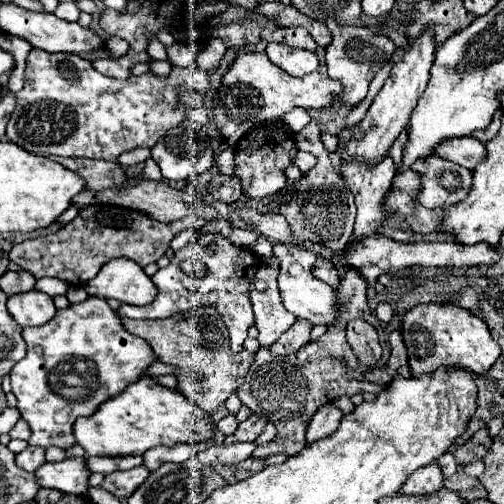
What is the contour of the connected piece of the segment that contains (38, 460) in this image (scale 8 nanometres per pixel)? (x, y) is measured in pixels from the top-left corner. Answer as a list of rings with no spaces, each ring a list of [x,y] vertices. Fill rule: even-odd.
[[[28,446],[24,452],[20,452],[16,456],[16,464],[20,468],[24,468],[26,472],[36,472],[44,462],[46,462],[44,448],[38,448],[38,446]]]

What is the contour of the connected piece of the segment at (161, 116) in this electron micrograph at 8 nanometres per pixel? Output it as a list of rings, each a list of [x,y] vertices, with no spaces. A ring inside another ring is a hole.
[[[36,48],[26,58],[24,76],[24,88],[16,94],[18,102],[6,128],[10,142],[32,154],[44,152],[112,162],[126,150],[138,146],[152,148],[168,128],[186,120],[184,110],[178,108],[178,88],[184,82],[200,94],[210,88],[208,72],[200,68],[174,66],[166,78],[146,74],[116,80],[96,74],[92,64],[82,56],[46,54]],[[26,82],[30,84],[26,86]]]

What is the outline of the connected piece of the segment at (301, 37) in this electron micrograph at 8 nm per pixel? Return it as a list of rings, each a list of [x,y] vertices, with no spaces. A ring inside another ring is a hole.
[[[278,28],[278,30],[271,31],[264,29],[260,38],[266,42],[277,42],[286,44],[290,48],[304,48],[304,50],[316,50],[316,42],[312,40],[312,36],[308,34],[306,28]]]

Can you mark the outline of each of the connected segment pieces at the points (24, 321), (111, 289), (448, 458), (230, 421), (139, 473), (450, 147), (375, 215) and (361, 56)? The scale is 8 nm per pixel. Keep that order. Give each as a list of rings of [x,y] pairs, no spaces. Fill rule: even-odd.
[[[38,290],[20,292],[8,298],[8,310],[20,326],[40,326],[46,324],[56,308],[48,294]]]
[[[128,258],[106,262],[100,272],[84,286],[90,296],[116,298],[124,304],[144,306],[156,298],[156,286],[146,272]]]
[[[452,452],[442,454],[442,456],[438,458],[438,464],[442,466],[442,470],[444,470],[444,476],[446,476],[446,478],[450,478],[450,476],[458,470],[458,462],[456,462],[456,456],[454,456]]]
[[[232,414],[224,416],[224,418],[218,422],[218,430],[220,430],[224,436],[232,434],[232,432],[236,430],[236,426],[238,426],[238,420],[236,420],[236,416],[232,416]]]
[[[142,464],[138,468],[132,470],[124,470],[124,472],[112,472],[110,476],[104,476],[102,488],[106,488],[108,492],[112,492],[118,498],[128,498],[130,494],[136,492],[136,488],[150,476],[150,470]]]
[[[472,136],[450,138],[436,148],[436,154],[454,162],[454,164],[460,164],[460,166],[466,166],[468,170],[472,170],[478,162],[484,160],[486,144]]]
[[[390,154],[382,158],[376,168],[366,168],[366,164],[342,164],[342,176],[356,198],[356,224],[352,240],[374,234],[382,224],[382,198],[386,196],[392,176],[394,160]]]
[[[334,18],[326,20],[326,26],[332,34],[332,42],[326,46],[326,66],[328,66],[328,76],[332,80],[338,80],[344,90],[342,96],[338,96],[340,104],[346,106],[356,106],[364,96],[368,94],[368,86],[376,72],[390,60],[394,52],[394,44],[390,38],[376,34],[368,26],[348,26],[348,24],[338,24]]]

